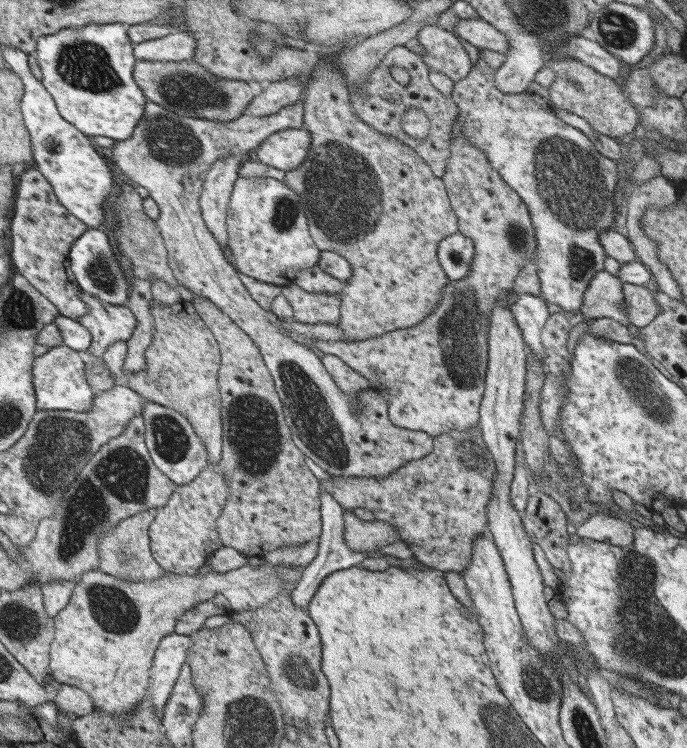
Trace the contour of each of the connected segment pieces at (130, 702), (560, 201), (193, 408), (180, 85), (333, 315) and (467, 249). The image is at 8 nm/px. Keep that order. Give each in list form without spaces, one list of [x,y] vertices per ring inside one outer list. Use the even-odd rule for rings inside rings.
[[[263,563],[260,566],[246,564],[225,573],[166,573],[153,581],[128,582],[102,572],[99,568],[88,571],[73,589],[73,598],[68,606],[54,618],[56,638],[51,647],[53,676],[61,684],[81,688],[83,692],[87,692],[93,698],[97,711],[105,711],[116,717],[121,713],[130,713],[148,695],[150,667],[160,640],[175,631],[176,621],[185,611],[216,594],[221,594],[228,600],[233,613],[259,608],[276,598],[283,589],[291,592],[299,581],[301,572],[303,568],[281,568]]]
[[[480,54],[479,58],[472,65],[467,77],[452,84],[451,99],[457,100],[457,108],[461,108],[461,116],[457,117],[457,121],[461,123],[461,136],[469,142],[473,147],[481,150],[493,168],[496,169],[504,181],[520,196],[524,201],[525,208],[528,208],[529,216],[531,217],[534,231],[536,232],[536,258],[533,263],[536,266],[536,275],[540,282],[540,297],[549,304],[555,304],[562,308],[563,312],[579,312],[582,303],[583,293],[586,286],[589,286],[591,277],[597,272],[601,272],[605,266],[606,254],[598,243],[598,232],[603,232],[603,229],[613,228],[614,220],[617,220],[617,180],[621,180],[621,176],[617,176],[617,160],[611,160],[597,152],[597,144],[593,144],[593,138],[589,136],[589,132],[581,132],[581,128],[573,128],[565,124],[559,118],[555,118],[553,113],[543,110],[535,104],[531,96],[525,91],[522,93],[505,93],[497,90],[495,84],[495,76],[489,76],[489,72],[485,72],[485,61]]]
[[[187,299],[173,304],[153,304],[155,331],[146,353],[147,366],[127,377],[127,386],[148,401],[175,409],[193,420],[196,435],[204,442],[208,463],[220,461],[222,449],[221,409],[217,371],[219,348],[196,306]]]
[[[192,59],[181,62],[138,60],[134,77],[144,90],[147,100],[178,116],[231,121],[245,113],[253,99],[253,92],[247,82],[213,76]]]
[[[293,282],[281,286],[281,295],[291,305],[291,320],[303,324],[327,323],[337,325],[339,319],[339,294],[307,292]]]
[[[460,232],[440,240],[437,256],[449,282],[465,278],[471,270],[472,260],[475,258],[473,245],[472,240]]]

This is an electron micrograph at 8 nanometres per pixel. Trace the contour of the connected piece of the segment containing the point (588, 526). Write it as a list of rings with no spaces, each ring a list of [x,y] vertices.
[[[603,513],[590,515],[575,532],[576,537],[617,546],[628,546],[634,541],[634,528],[627,521]]]

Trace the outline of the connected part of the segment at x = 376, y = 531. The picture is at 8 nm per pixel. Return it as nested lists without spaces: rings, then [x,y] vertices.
[[[342,509],[344,539],[347,548],[355,553],[377,552],[381,547],[400,540],[394,525],[383,521],[364,521],[351,510]]]

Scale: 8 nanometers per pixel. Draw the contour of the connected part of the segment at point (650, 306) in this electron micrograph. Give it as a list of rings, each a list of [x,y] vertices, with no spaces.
[[[625,282],[622,283],[622,295],[629,327],[647,326],[659,314],[652,288]]]

